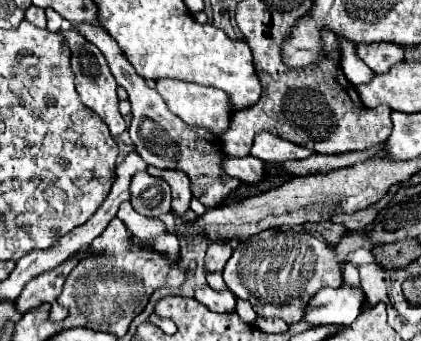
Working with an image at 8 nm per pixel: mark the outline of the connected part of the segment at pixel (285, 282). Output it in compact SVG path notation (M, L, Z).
M274 228L264 230L234 246L234 252L224 268L228 290L248 300L258 316L282 318L284 322L302 320L310 298L324 286L342 286L342 264L336 252L322 238L304 228Z

